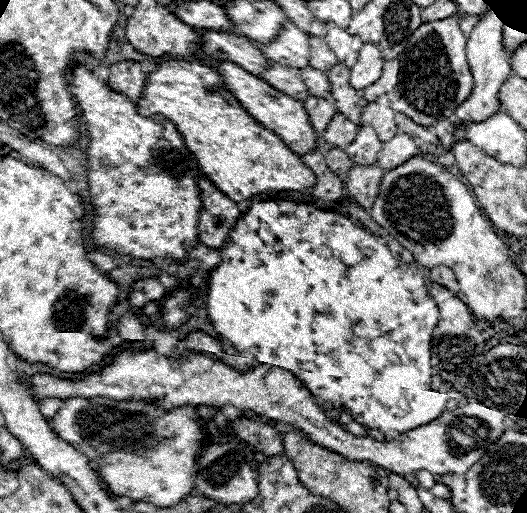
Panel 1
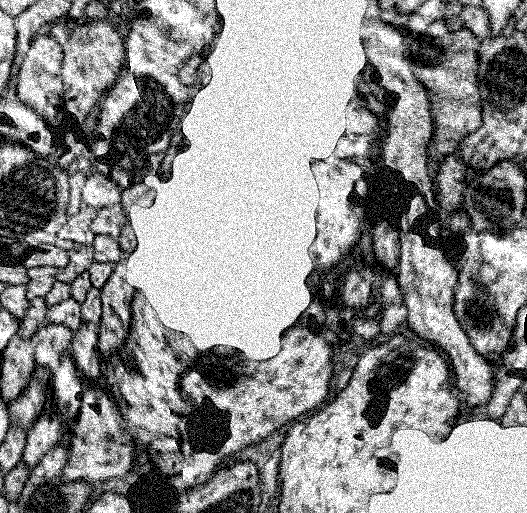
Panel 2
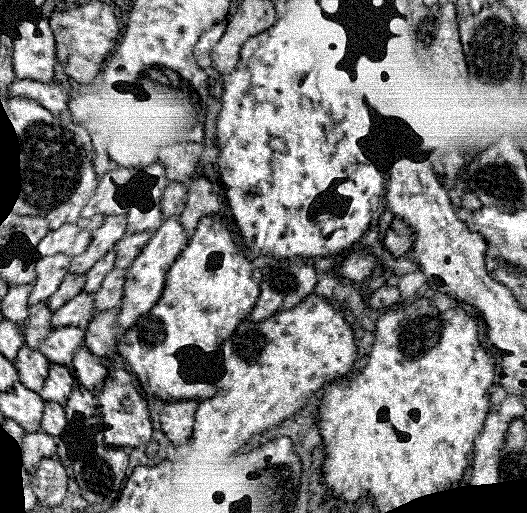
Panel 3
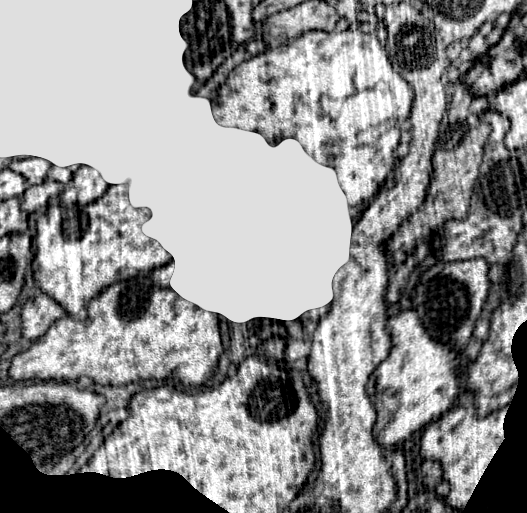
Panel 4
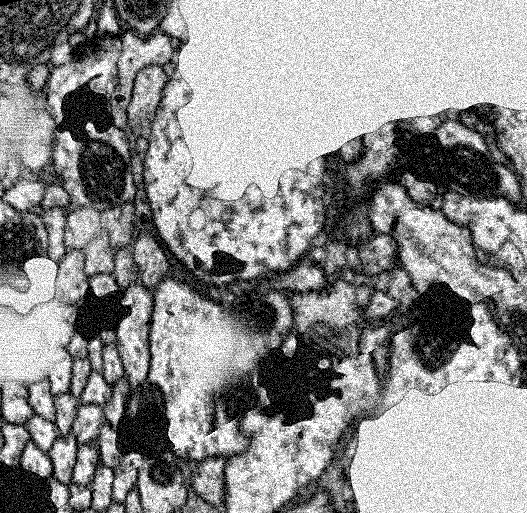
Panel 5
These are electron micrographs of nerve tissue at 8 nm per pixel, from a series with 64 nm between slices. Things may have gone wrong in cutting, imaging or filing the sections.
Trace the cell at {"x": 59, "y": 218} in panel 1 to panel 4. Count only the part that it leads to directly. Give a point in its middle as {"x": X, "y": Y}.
{"x": 227, "y": 464}

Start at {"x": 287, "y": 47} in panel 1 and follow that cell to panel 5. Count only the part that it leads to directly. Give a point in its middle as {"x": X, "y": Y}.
{"x": 96, "y": 390}

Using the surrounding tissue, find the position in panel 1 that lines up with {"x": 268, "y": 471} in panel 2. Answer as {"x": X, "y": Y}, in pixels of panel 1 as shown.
{"x": 46, "y": 150}

